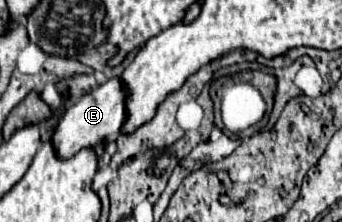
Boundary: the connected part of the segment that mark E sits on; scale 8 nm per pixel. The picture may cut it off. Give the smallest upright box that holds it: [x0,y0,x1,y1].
[54,77,126,157]

